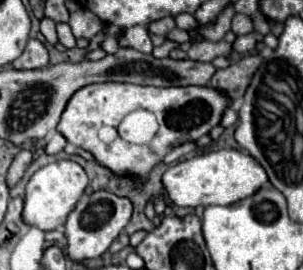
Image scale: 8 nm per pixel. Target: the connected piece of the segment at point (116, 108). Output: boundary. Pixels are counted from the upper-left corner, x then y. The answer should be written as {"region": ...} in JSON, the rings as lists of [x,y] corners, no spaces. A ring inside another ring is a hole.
{"region":[[[93,83],[85,85],[73,93],[69,99],[57,131],[73,145],[89,151],[95,161],[107,167],[117,177],[137,177],[139,181],[147,181],[155,163],[161,163],[163,157],[177,145],[195,141],[201,135],[209,133],[215,125],[219,125],[223,109],[227,109],[229,101],[219,95],[219,91],[211,87],[141,87],[129,83]],[[147,109],[155,113],[159,131],[147,145],[133,145],[125,139],[117,137],[111,143],[99,139],[101,127],[117,127],[129,111]]]}

